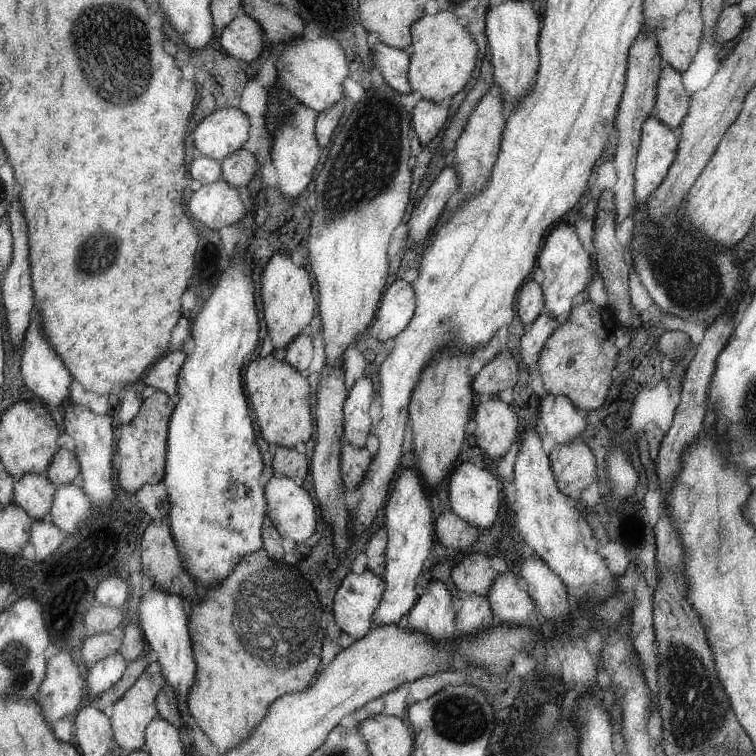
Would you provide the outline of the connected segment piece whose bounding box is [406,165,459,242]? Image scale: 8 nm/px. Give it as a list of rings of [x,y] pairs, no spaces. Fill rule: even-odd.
[[[445,166],[440,169],[440,174],[432,185],[432,190],[428,191],[426,196],[420,200],[420,206],[416,206],[414,214],[412,214],[412,220],[407,223],[410,232],[407,233],[406,238],[410,236],[414,242],[422,242],[428,238],[428,234],[434,230],[440,214],[444,210],[446,205],[452,205],[453,197],[458,192],[458,176],[456,176],[456,170],[454,166]]]

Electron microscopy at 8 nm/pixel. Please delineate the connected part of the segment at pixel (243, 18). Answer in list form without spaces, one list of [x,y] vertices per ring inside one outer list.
[[[242,12],[217,40],[217,45],[238,61],[246,60],[252,63],[264,50],[262,28],[250,16]]]

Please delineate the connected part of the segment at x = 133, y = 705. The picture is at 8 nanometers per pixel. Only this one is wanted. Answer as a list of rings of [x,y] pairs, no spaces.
[[[159,661],[152,662],[146,667],[142,676],[132,685],[132,688],[115,703],[111,717],[111,725],[114,730],[114,738],[118,747],[128,752],[143,749],[146,745],[147,726],[159,716],[159,709],[156,706],[156,697],[163,690],[166,679],[162,673]]]

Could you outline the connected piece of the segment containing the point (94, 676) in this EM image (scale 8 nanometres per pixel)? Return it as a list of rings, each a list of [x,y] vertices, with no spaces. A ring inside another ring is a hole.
[[[116,652],[111,657],[103,658],[87,668],[88,683],[94,694],[106,693],[112,686],[118,684],[127,670],[127,658]]]

